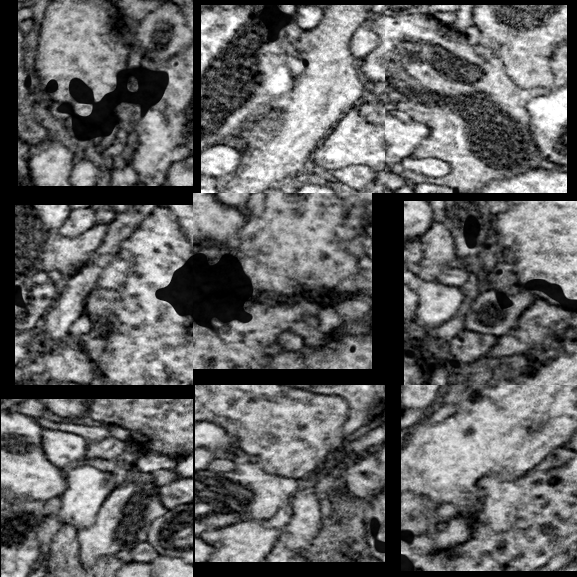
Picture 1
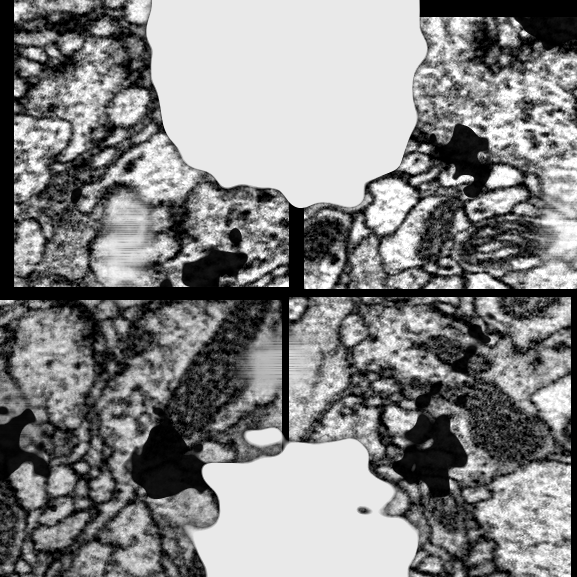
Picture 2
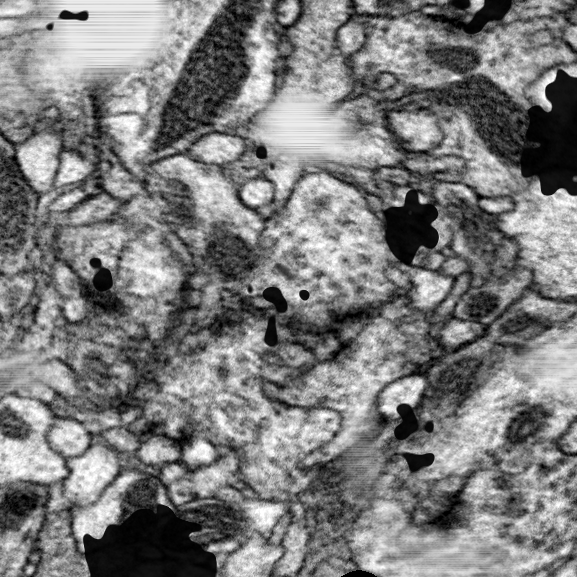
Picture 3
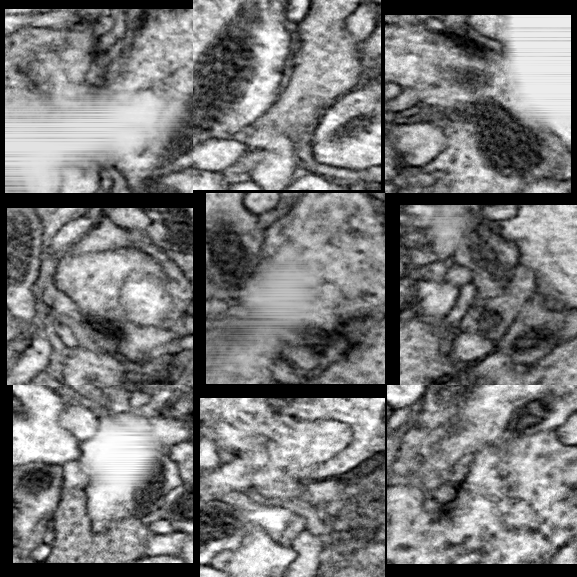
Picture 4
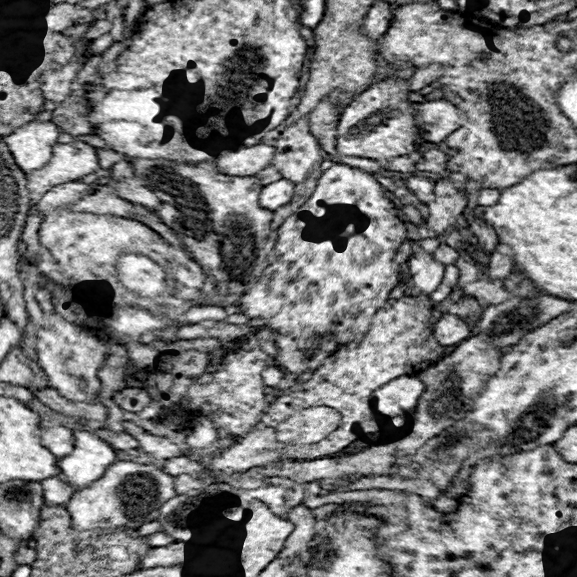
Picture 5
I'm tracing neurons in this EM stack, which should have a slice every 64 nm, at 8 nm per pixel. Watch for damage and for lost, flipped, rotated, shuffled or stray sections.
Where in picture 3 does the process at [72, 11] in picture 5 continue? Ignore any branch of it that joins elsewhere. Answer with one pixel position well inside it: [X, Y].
[33, 23]

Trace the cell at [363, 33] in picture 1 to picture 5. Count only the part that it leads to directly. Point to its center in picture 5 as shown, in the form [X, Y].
[378, 19]

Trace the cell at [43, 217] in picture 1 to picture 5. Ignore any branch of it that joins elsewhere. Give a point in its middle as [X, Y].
[30, 145]

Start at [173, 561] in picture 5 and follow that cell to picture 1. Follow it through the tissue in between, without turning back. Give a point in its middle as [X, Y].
[132, 575]

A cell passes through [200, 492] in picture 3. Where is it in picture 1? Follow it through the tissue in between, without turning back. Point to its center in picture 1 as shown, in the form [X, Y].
[180, 492]

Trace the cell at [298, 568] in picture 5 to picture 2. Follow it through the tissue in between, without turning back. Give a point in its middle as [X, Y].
[27, 252]

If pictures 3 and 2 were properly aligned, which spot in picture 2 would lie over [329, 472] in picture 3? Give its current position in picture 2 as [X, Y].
[63, 179]

